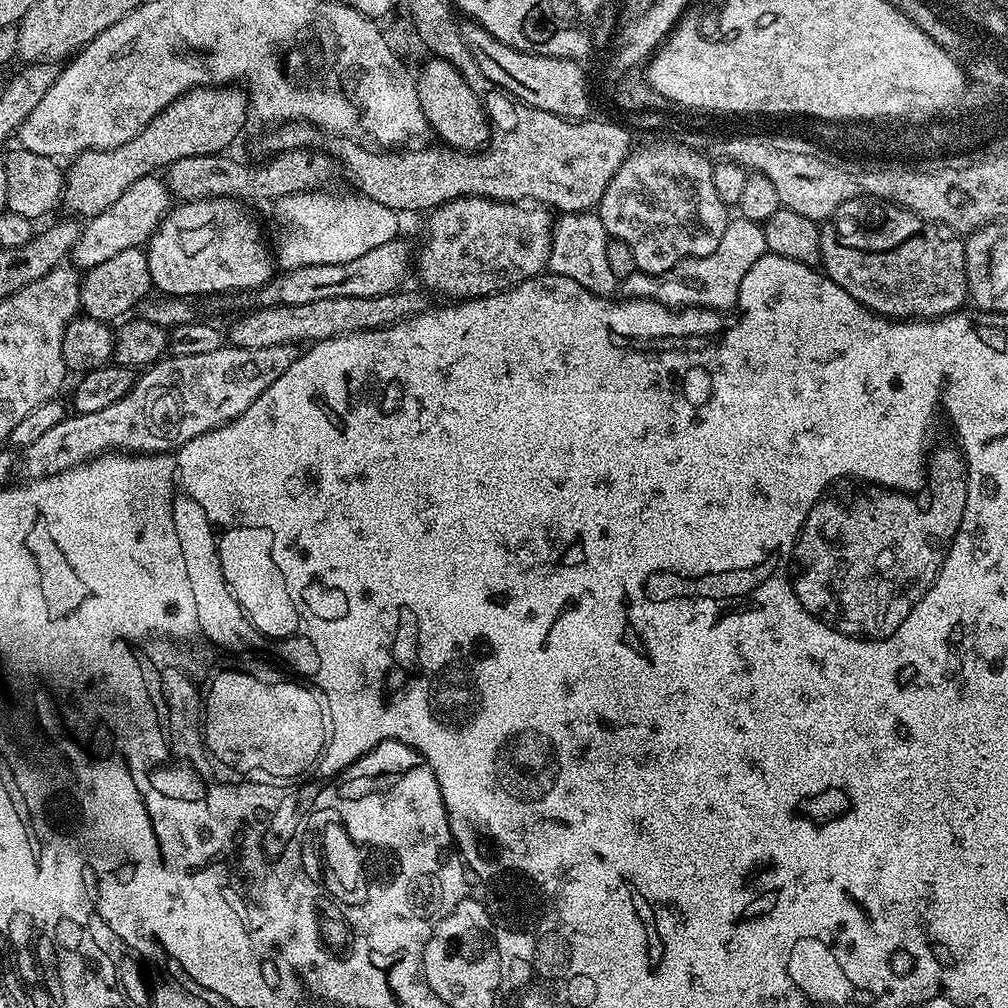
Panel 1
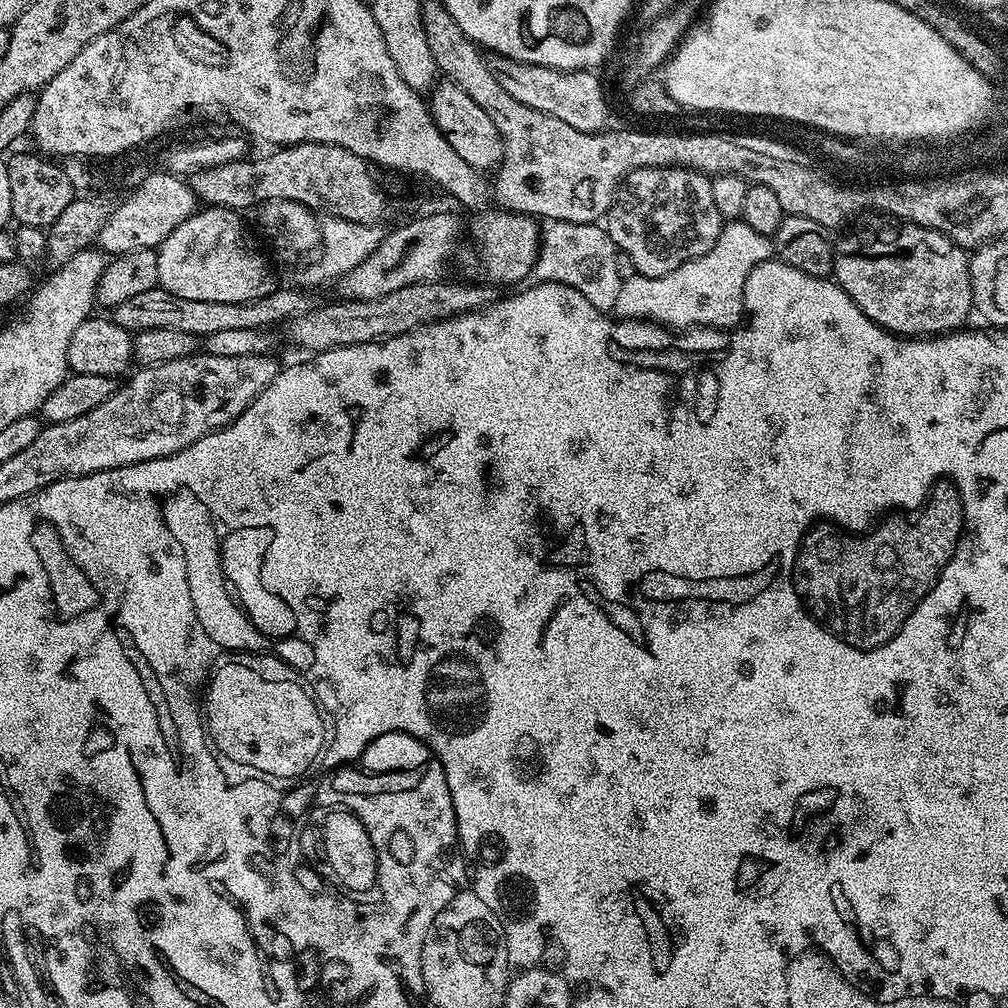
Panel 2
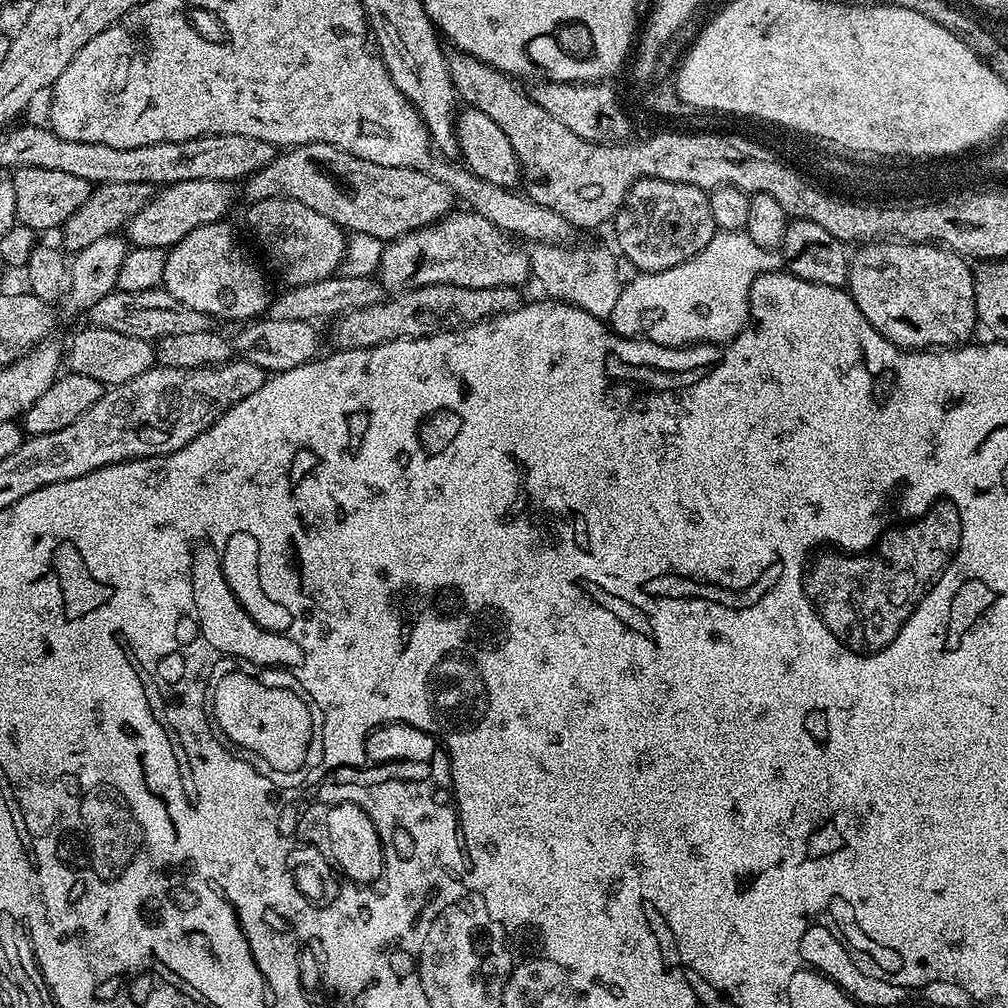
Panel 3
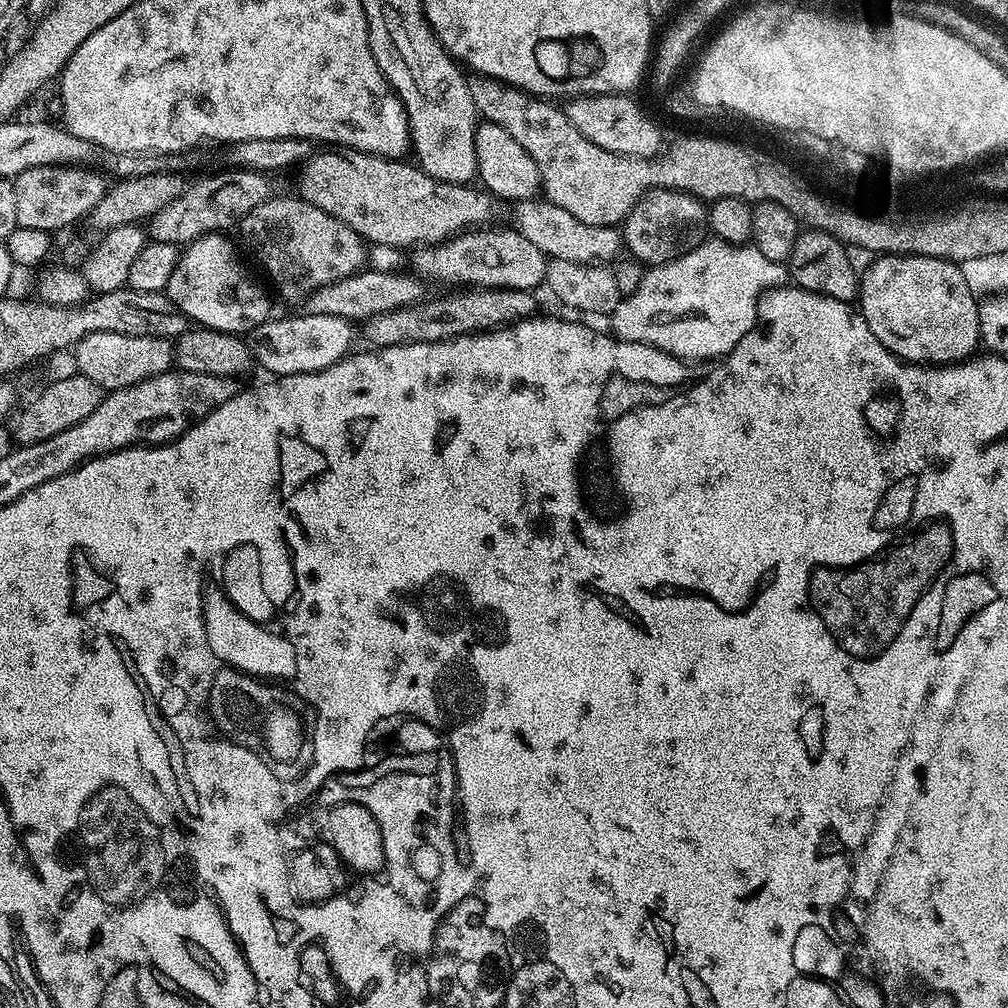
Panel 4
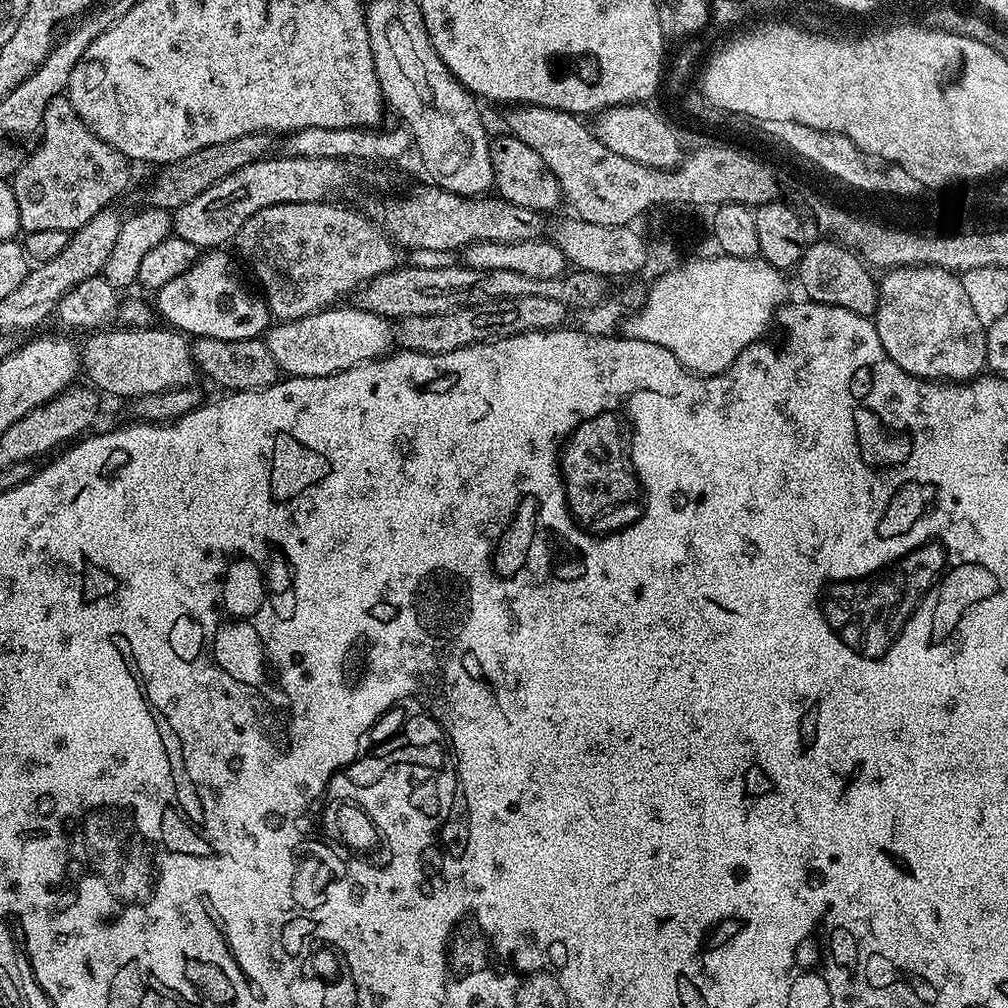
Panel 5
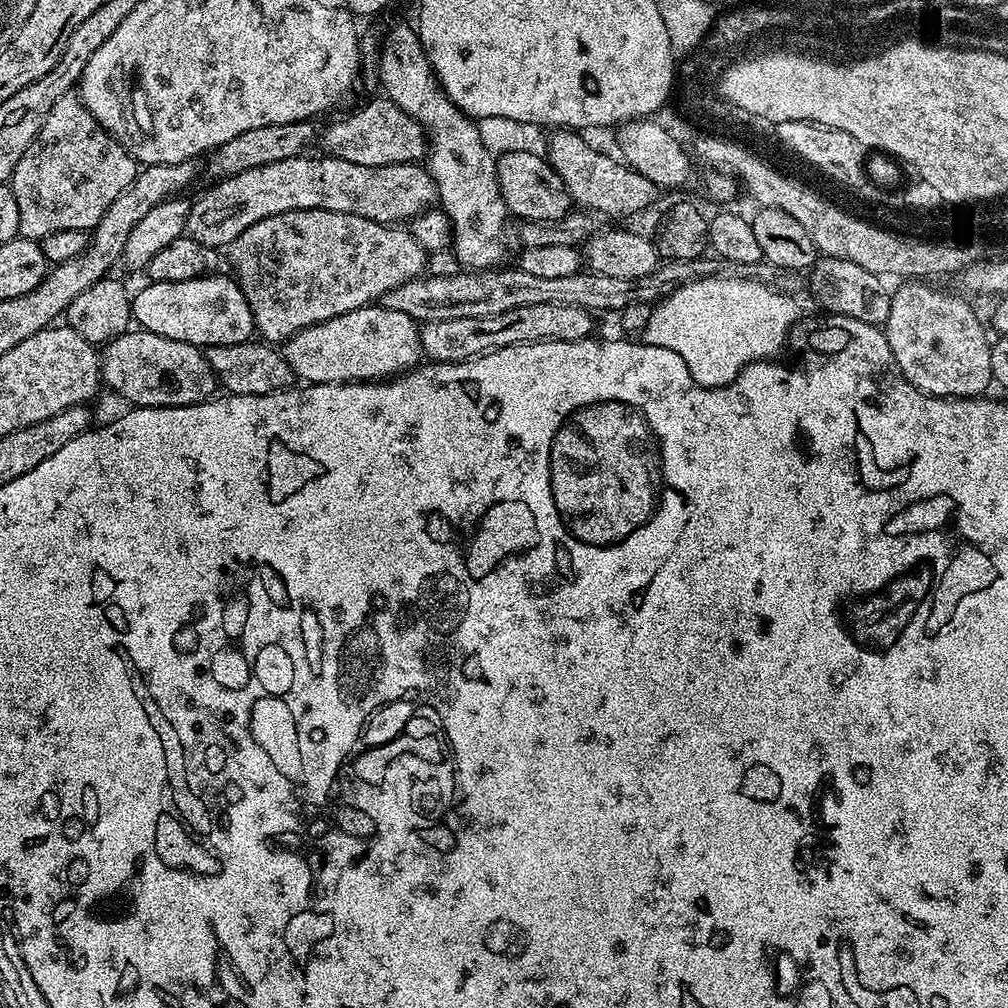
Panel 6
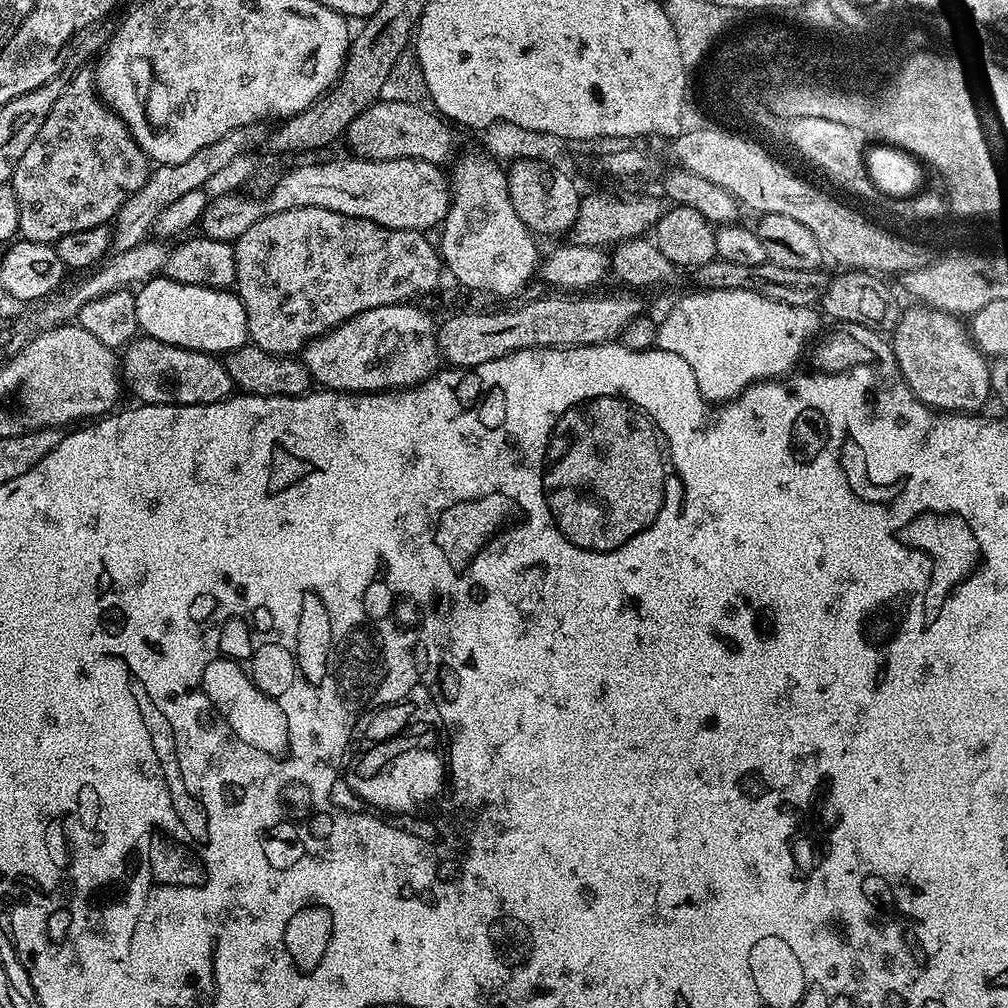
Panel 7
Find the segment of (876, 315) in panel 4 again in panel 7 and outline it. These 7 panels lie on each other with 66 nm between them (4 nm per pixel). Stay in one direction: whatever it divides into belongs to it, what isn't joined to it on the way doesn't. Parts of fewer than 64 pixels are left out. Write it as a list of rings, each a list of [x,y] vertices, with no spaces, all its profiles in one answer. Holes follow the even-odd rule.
[[[925,306],[905,307],[890,336],[890,351],[908,388],[923,404],[940,412],[976,414],[992,396],[989,357],[976,347],[959,315]]]

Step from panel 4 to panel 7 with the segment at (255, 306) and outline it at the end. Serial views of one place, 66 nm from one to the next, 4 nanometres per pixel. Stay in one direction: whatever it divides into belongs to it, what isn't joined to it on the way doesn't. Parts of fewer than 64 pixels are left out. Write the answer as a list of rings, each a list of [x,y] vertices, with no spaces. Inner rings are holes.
[[[161,274],[145,280],[136,292],[140,332],[158,342],[195,352],[227,354],[249,343],[244,303],[235,291],[190,286]]]

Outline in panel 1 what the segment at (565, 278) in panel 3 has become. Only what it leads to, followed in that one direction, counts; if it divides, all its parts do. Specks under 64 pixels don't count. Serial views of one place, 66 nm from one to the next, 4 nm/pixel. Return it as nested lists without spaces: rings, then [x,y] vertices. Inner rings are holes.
[[[595,211],[561,213],[553,225],[547,271],[553,276],[572,278],[574,282],[586,286],[597,296],[613,295],[615,288],[617,291],[618,281],[606,257],[609,239],[599,213]]]

